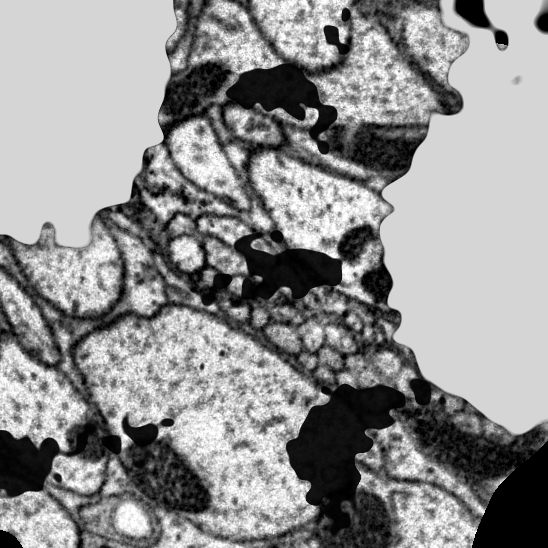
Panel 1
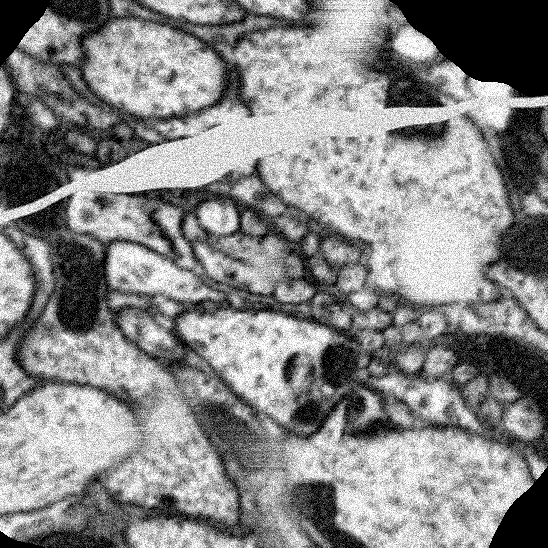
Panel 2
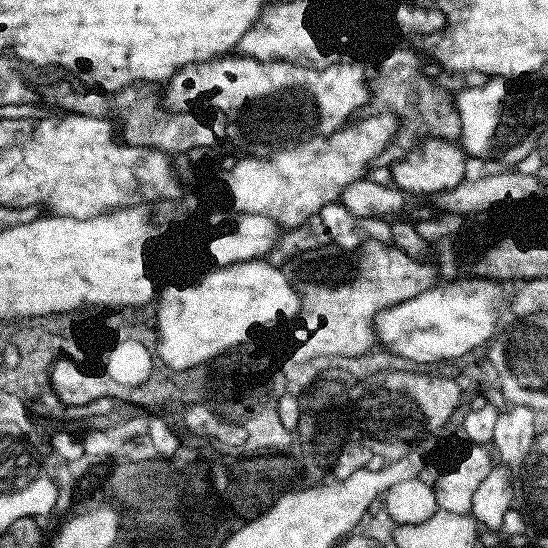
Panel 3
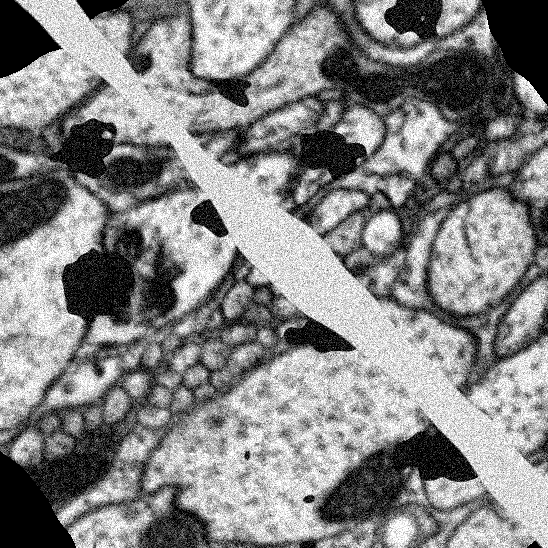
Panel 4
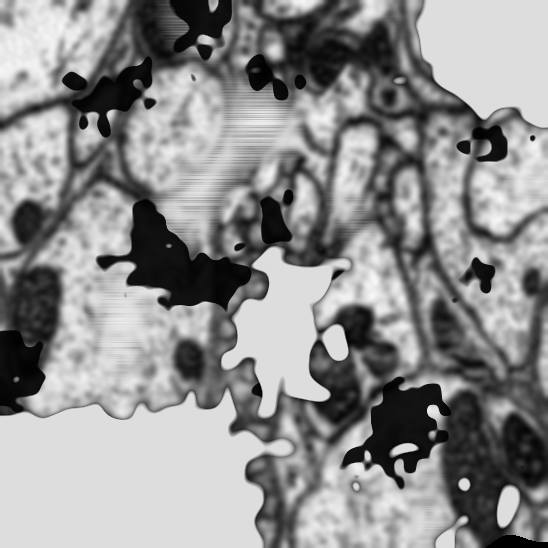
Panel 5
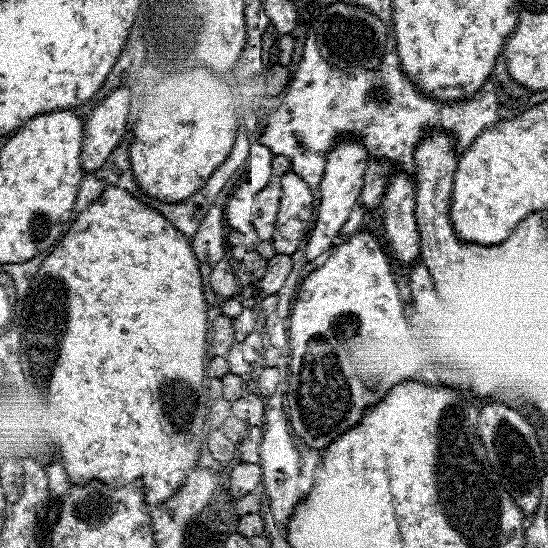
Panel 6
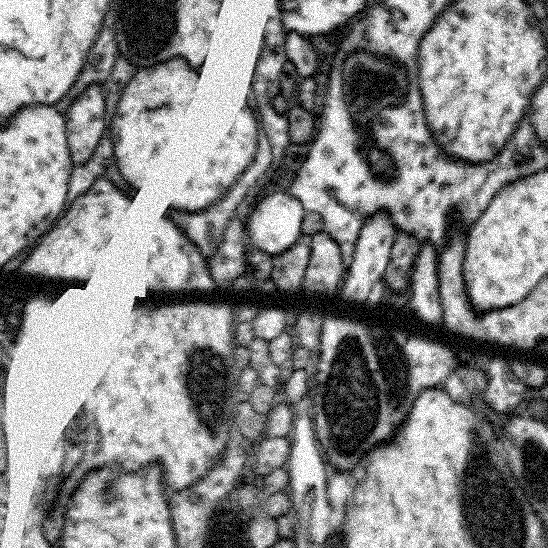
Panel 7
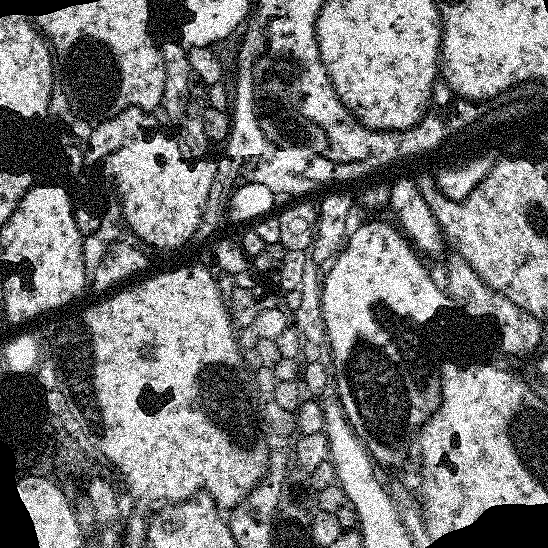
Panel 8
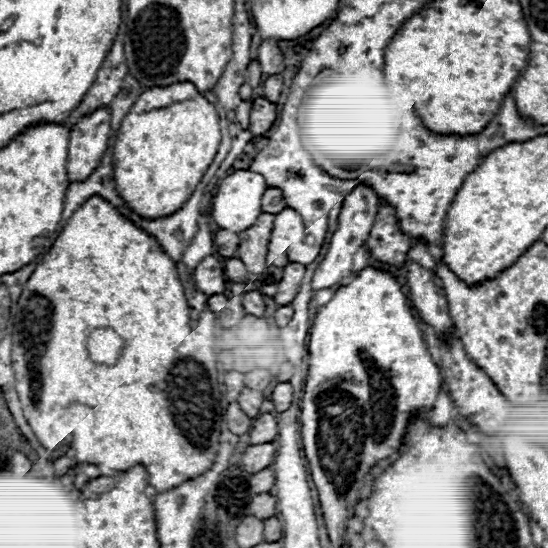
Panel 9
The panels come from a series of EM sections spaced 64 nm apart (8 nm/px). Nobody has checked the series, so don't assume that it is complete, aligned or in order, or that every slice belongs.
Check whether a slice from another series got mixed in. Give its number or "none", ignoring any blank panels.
3

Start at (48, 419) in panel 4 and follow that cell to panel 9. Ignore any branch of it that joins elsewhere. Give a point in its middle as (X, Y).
(274, 528)

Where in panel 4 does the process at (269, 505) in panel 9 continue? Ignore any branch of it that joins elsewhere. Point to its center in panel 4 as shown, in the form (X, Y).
(72, 422)

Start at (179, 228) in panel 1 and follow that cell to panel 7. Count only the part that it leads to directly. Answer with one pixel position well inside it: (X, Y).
(313, 223)

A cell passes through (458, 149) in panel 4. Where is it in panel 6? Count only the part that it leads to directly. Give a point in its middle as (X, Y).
(286, 43)

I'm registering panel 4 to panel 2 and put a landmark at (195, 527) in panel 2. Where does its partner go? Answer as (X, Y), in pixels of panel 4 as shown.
(91, 89)

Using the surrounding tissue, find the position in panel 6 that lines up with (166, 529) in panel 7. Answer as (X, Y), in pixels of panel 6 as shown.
(146, 547)

